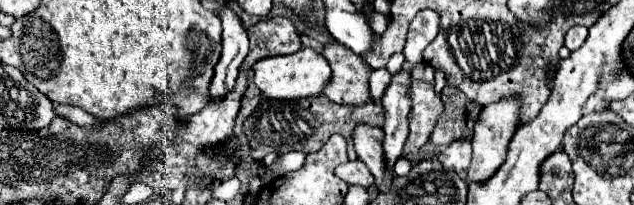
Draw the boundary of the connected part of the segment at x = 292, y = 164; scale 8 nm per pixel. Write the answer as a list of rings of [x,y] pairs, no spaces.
[[[292,151],[292,153],[286,153],[286,155],[282,155],[278,161],[274,161],[270,167],[260,167],[260,175],[266,171],[266,169],[274,169],[278,175],[286,175],[286,173],[290,173],[290,171],[296,171],[296,169],[300,169],[302,165],[304,165],[304,161],[306,161],[306,155],[304,153],[298,153],[298,151]]]

